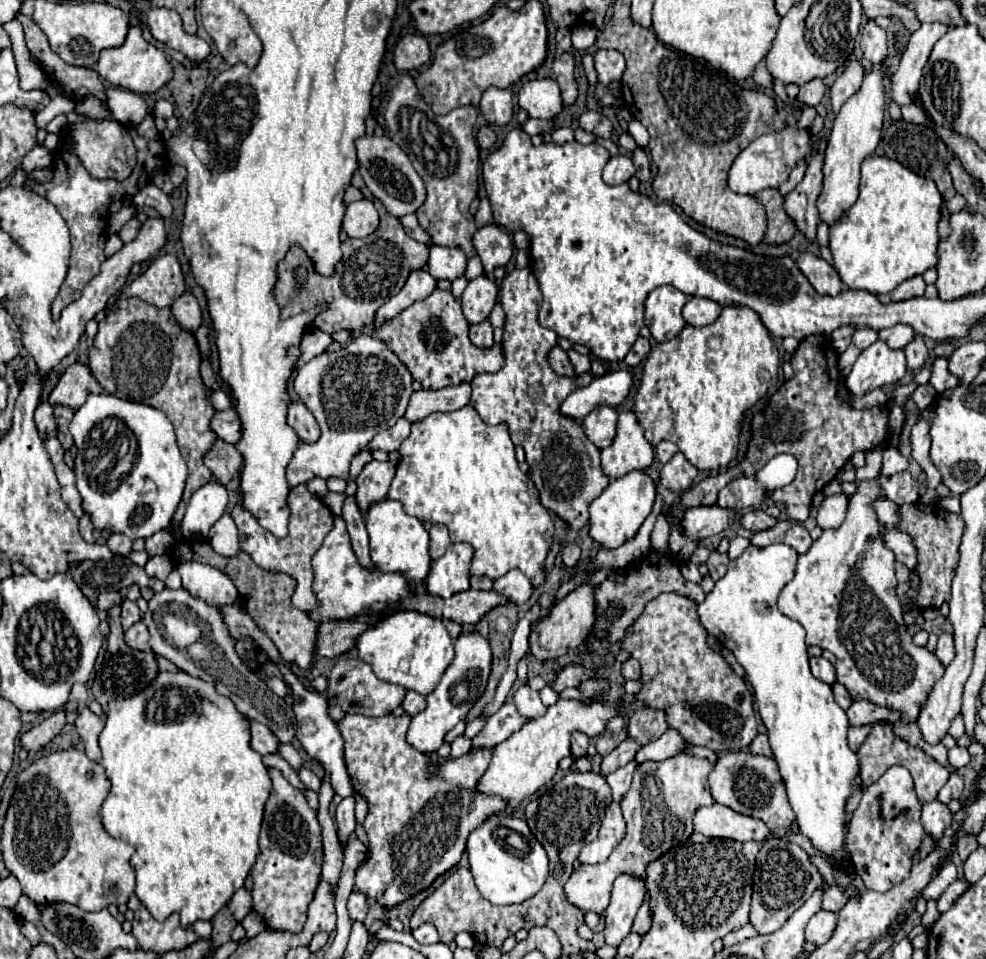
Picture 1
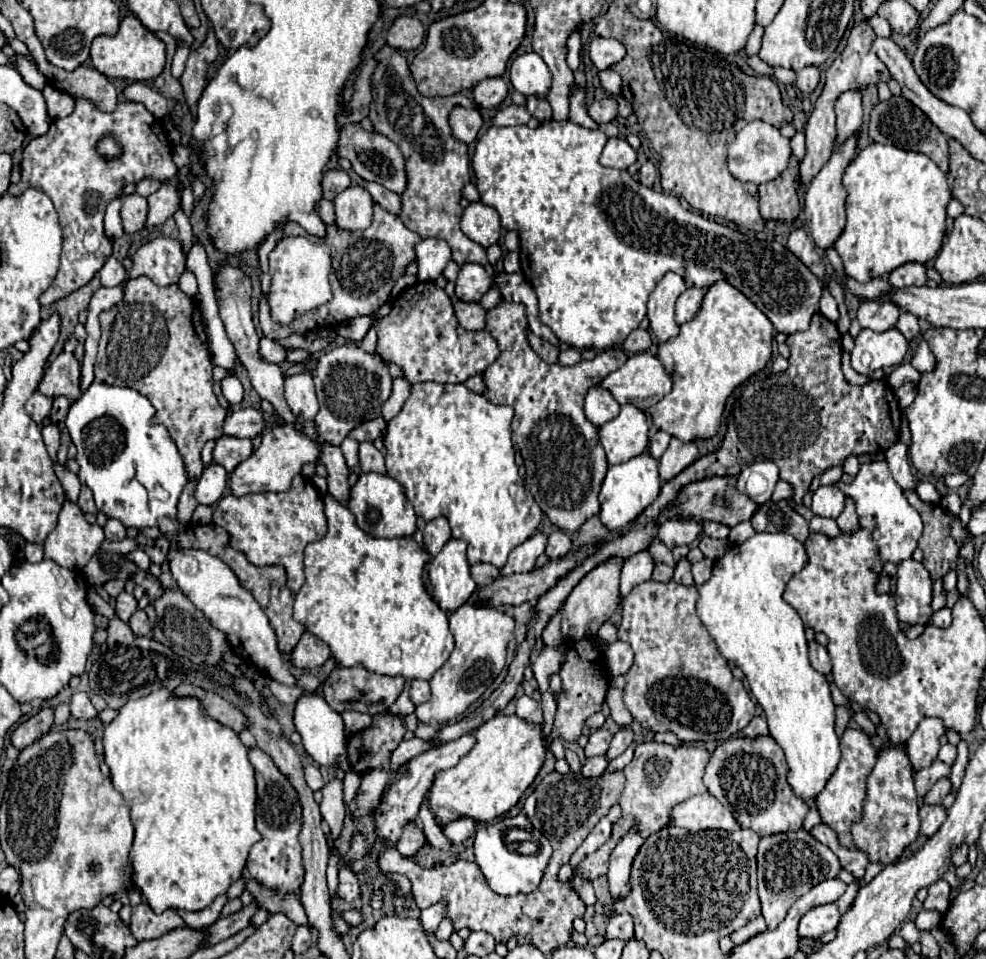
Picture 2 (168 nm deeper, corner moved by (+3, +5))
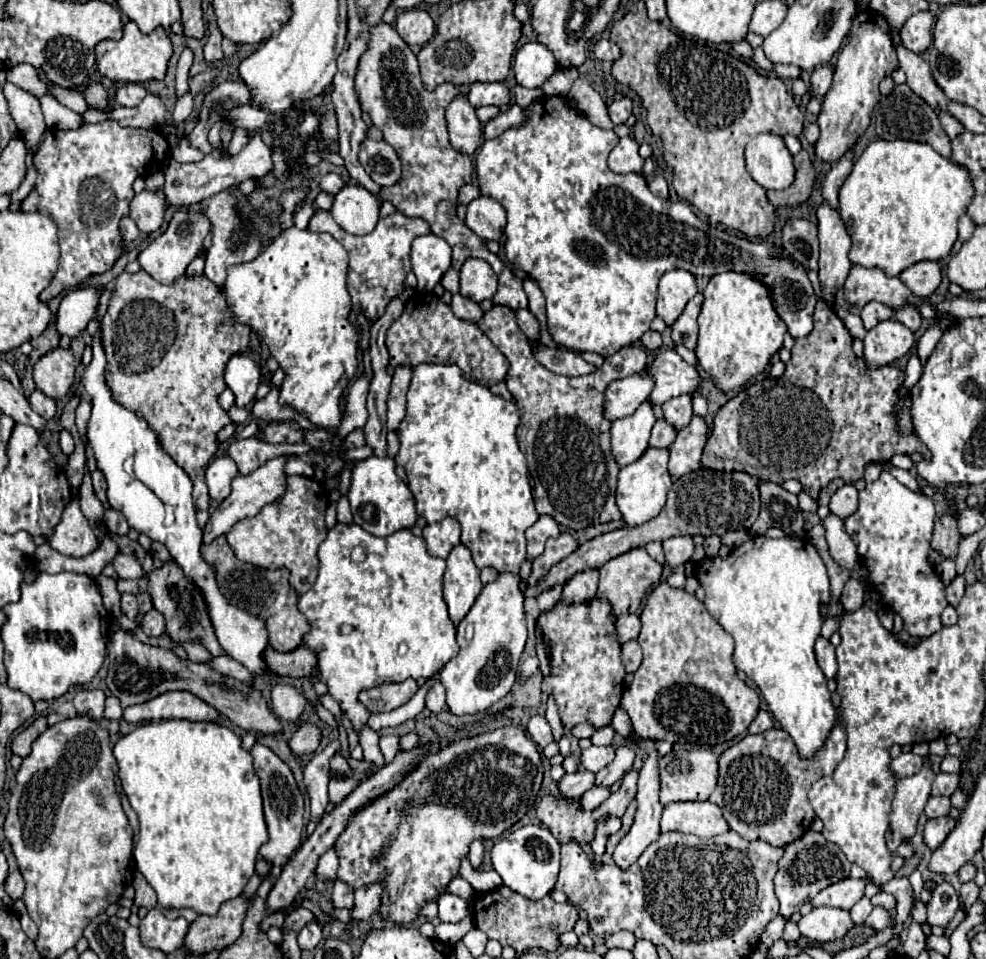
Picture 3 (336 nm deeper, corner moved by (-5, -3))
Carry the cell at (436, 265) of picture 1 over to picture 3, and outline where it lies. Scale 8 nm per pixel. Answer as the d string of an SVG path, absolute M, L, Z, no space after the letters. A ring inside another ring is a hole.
M429 233L423 237L417 237L413 241L413 273L417 275L417 289L431 291L443 277L443 273L451 267L451 247L445 239Z

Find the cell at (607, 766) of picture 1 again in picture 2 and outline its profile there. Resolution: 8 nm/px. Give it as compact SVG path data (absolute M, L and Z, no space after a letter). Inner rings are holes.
M607 755L591 757L591 759L587 759L587 761L585 761L585 765L581 767L581 773L583 773L585 777L601 777L601 775L603 775L603 771L607 769L607 765L609 765Z

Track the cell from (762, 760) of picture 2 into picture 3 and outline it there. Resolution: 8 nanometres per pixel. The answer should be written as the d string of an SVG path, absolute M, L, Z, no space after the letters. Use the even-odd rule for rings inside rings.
M835 723L823 749L815 757L803 759L795 749L795 741L783 729L767 729L757 735L747 735L745 739L731 745L719 757L719 783L711 793L709 801L719 805L729 829L739 833L749 841L765 841L775 847L785 847L799 839L813 823L815 813L809 805L807 793L815 781L819 781L825 771L833 771L845 755L845 729Z

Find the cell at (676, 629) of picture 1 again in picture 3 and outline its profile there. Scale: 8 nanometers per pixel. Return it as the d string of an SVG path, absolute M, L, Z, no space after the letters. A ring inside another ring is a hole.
M663 581L651 591L651 595L649 595L649 599L645 603L645 609L641 613L641 623L643 623L643 627L641 627L641 633L639 633L639 645L643 647L643 663L635 671L635 679L633 679L631 687L623 693L623 699L621 699L621 707L629 713L629 717L633 721L633 727L635 727L635 733L641 735L641 737L647 737L647 739L655 739L655 741L663 739L663 741L669 741L669 743L689 743L689 745L699 745L699 747L725 743L725 741L731 741L731 739L743 735L747 731L747 727L751 725L751 721L755 719L761 699L751 687L747 687L745 681L739 679L737 669L733 665L733 637L723 631L723 627L709 615L705 605L701 601L697 601L695 595L689 595L683 589L673 589Z

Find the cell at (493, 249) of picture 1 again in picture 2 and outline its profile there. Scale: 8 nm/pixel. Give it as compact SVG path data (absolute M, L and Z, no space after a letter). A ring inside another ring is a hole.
M471 203L461 219L461 231L471 237L471 241L487 249L495 245L501 237L499 215L493 207L487 207L485 203Z

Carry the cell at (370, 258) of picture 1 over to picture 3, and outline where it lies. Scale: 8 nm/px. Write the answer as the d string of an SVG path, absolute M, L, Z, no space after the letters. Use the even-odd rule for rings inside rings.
M389 201L381 203L381 215L379 215L379 223L377 227L369 233L369 235L349 235L345 233L335 219L331 217L329 211L323 209L315 209L315 215L309 223L311 231L327 231L331 233L349 253L349 273L347 273L347 289L349 295L353 299L353 303L361 305L361 311L367 319L377 319L385 313L387 303L401 295L403 291L403 283L405 283L405 275L411 271L411 263L409 263L409 251L411 251L411 243L415 237L419 235L427 235L431 229L427 225L427 221L423 219L415 219L415 217L407 217L403 213L399 213Z

